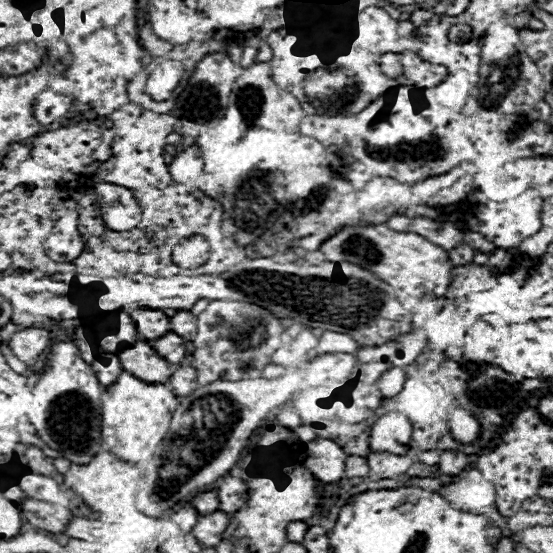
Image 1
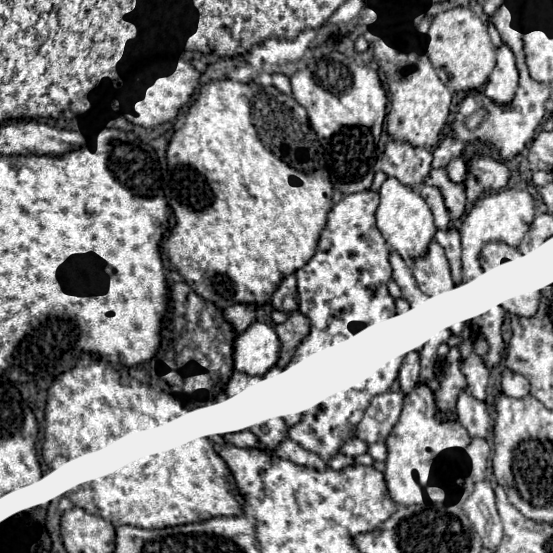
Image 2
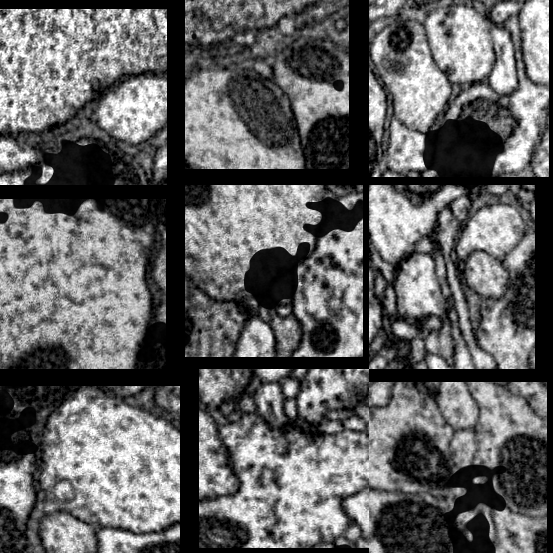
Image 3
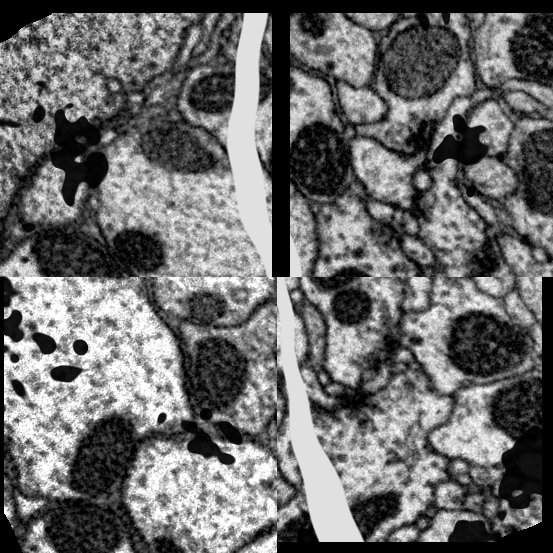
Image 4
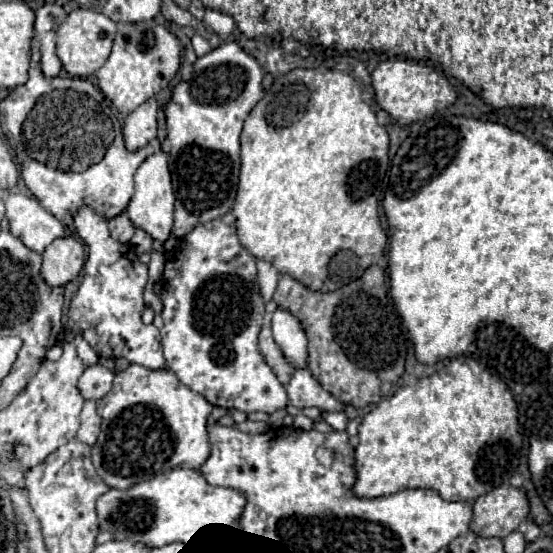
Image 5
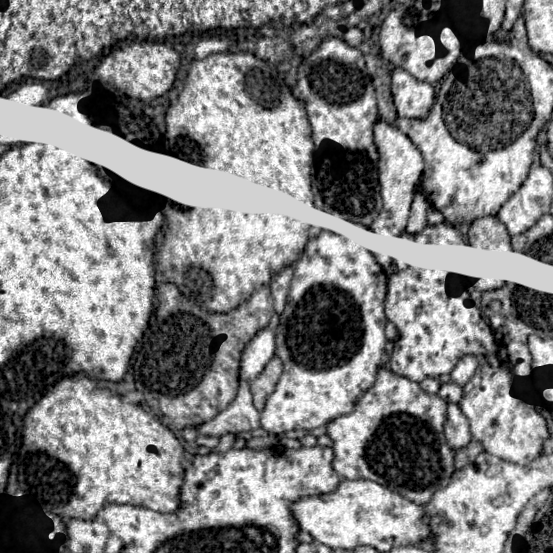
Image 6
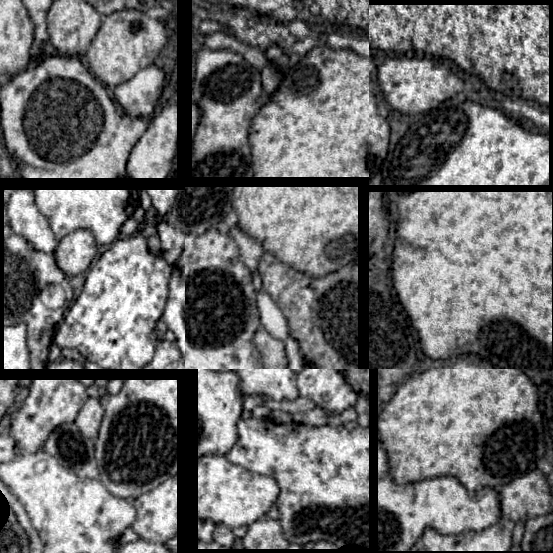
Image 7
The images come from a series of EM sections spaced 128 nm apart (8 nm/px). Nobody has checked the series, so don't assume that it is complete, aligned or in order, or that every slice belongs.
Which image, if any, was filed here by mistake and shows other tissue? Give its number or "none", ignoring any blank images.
1

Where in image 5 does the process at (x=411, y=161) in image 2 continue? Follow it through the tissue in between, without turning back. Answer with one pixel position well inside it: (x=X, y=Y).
(x=140, y=124)

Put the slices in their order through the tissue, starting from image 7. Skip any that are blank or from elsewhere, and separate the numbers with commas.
7, 6, 5, 4, 3, 2

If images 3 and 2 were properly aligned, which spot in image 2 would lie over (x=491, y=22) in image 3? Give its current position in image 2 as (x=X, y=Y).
(x=490, y=19)

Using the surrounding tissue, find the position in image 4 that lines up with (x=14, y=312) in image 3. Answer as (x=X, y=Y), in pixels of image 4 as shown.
(x=60, y=410)

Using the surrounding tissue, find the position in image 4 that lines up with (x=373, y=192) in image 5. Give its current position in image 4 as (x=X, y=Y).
(x=130, y=262)

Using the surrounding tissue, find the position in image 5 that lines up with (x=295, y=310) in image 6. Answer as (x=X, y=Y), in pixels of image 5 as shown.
(x=250, y=285)

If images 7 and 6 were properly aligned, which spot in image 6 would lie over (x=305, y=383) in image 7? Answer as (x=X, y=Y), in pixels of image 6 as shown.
(x=253, y=413)

